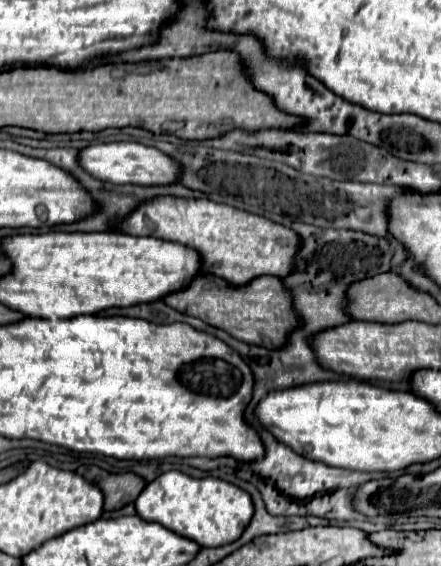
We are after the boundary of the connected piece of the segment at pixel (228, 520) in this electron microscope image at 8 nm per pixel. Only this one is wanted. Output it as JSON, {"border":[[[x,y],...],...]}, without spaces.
{"border":[[[177,470],[165,472],[149,482],[135,500],[135,508],[143,520],[159,522],[167,530],[191,538],[201,548],[235,542],[235,538],[247,528],[247,522],[251,522],[253,514],[251,496],[245,490],[219,478],[191,478]]]}

